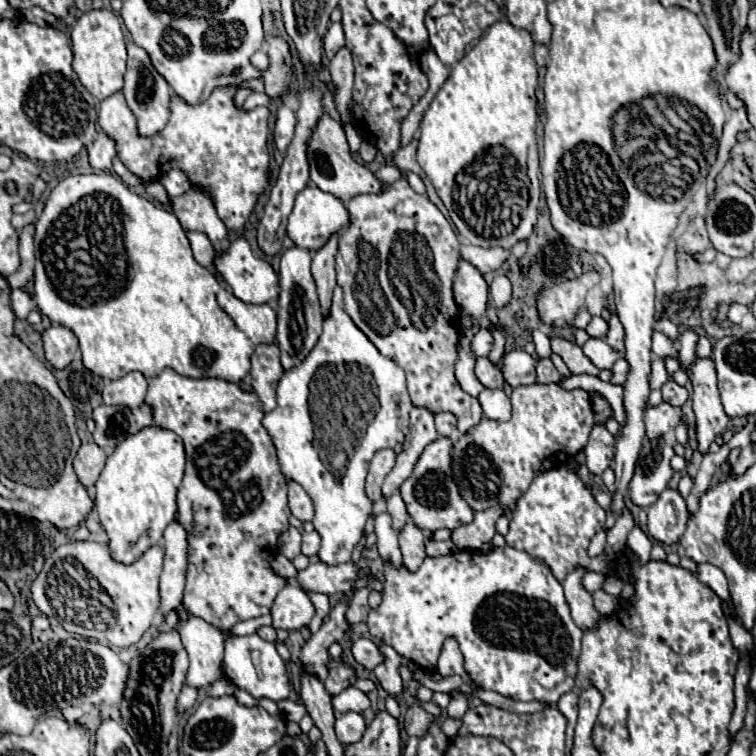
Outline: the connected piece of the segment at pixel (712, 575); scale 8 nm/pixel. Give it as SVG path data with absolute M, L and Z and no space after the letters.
M699 564L697 578L705 586L709 586L721 600L725 600L729 604L729 608L731 608L731 618L737 618L737 614L733 612L733 600L731 600L731 592L729 592L729 584L727 584L725 574L713 564Z

